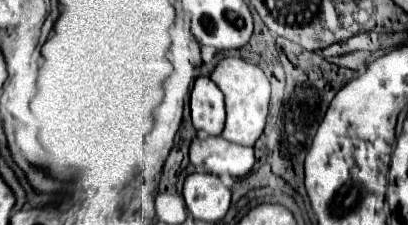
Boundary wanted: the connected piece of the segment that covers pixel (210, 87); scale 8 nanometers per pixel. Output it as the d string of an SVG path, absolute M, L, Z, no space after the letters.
M200 76L194 82L192 98L192 124L196 130L202 130L210 136L222 134L224 128L224 96L220 88L206 76Z

